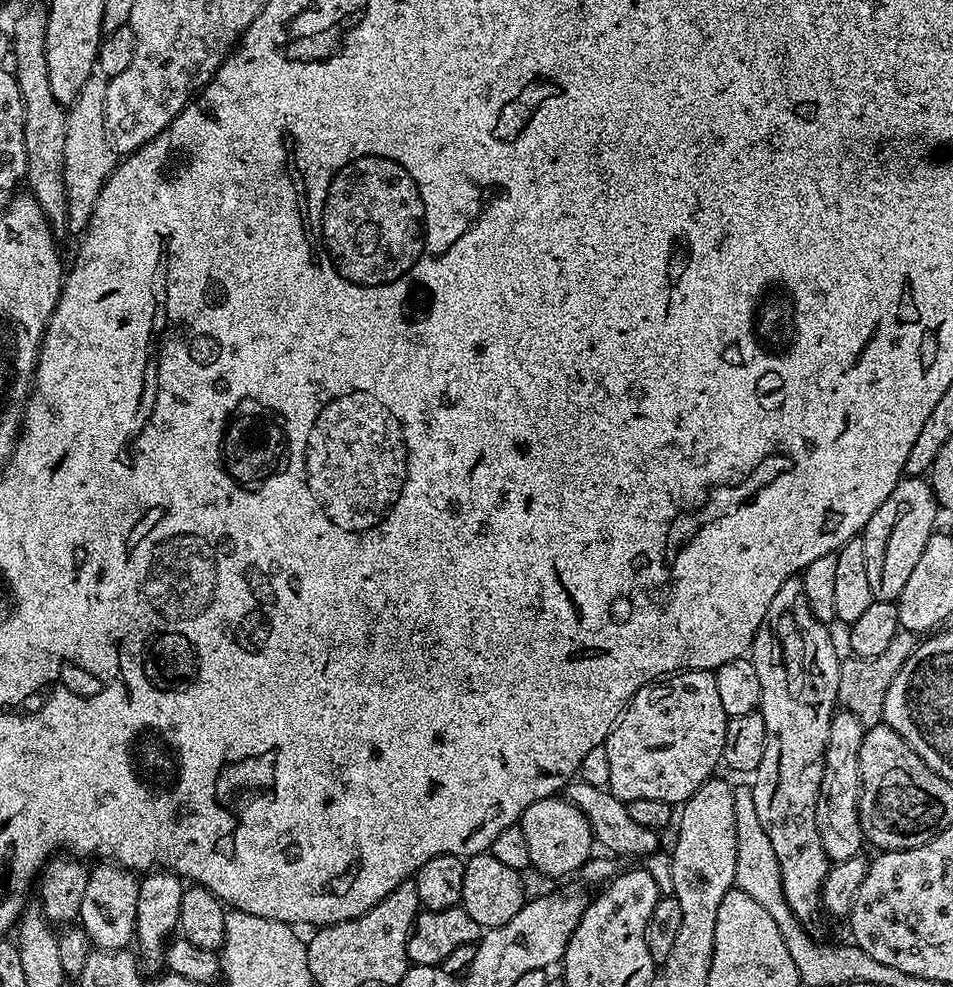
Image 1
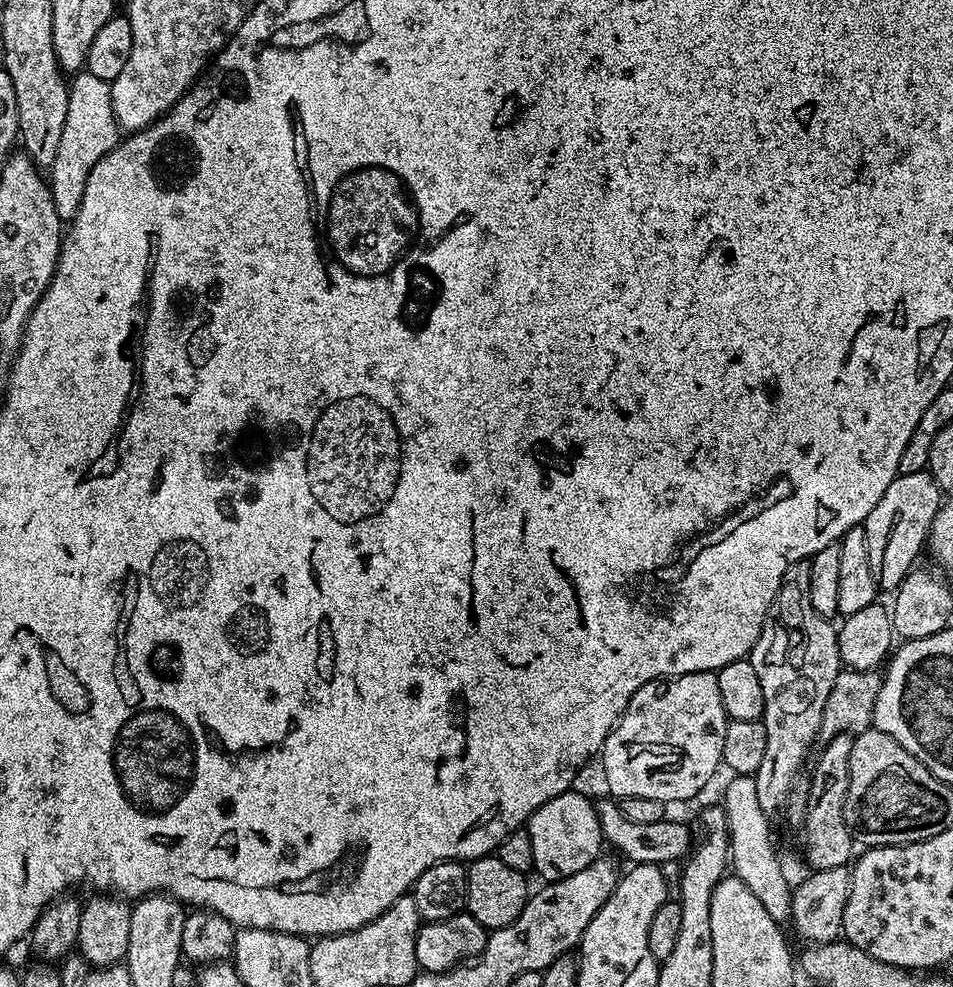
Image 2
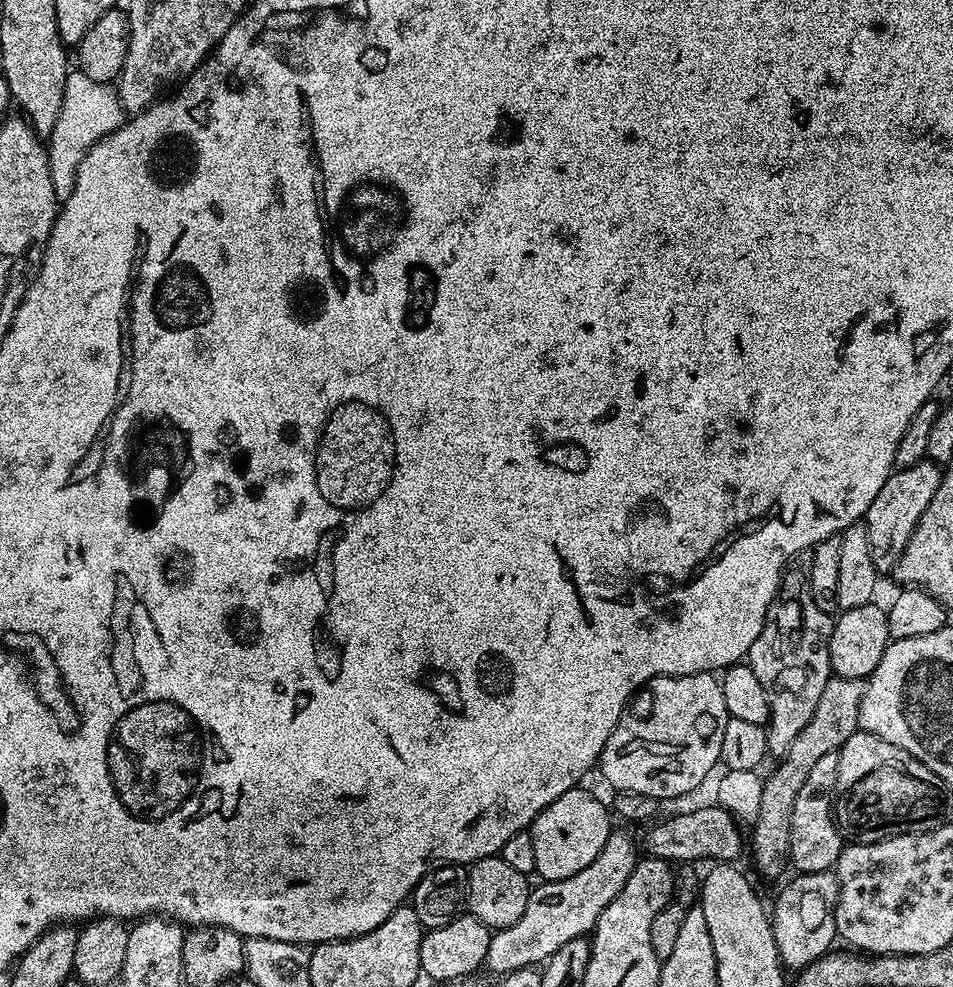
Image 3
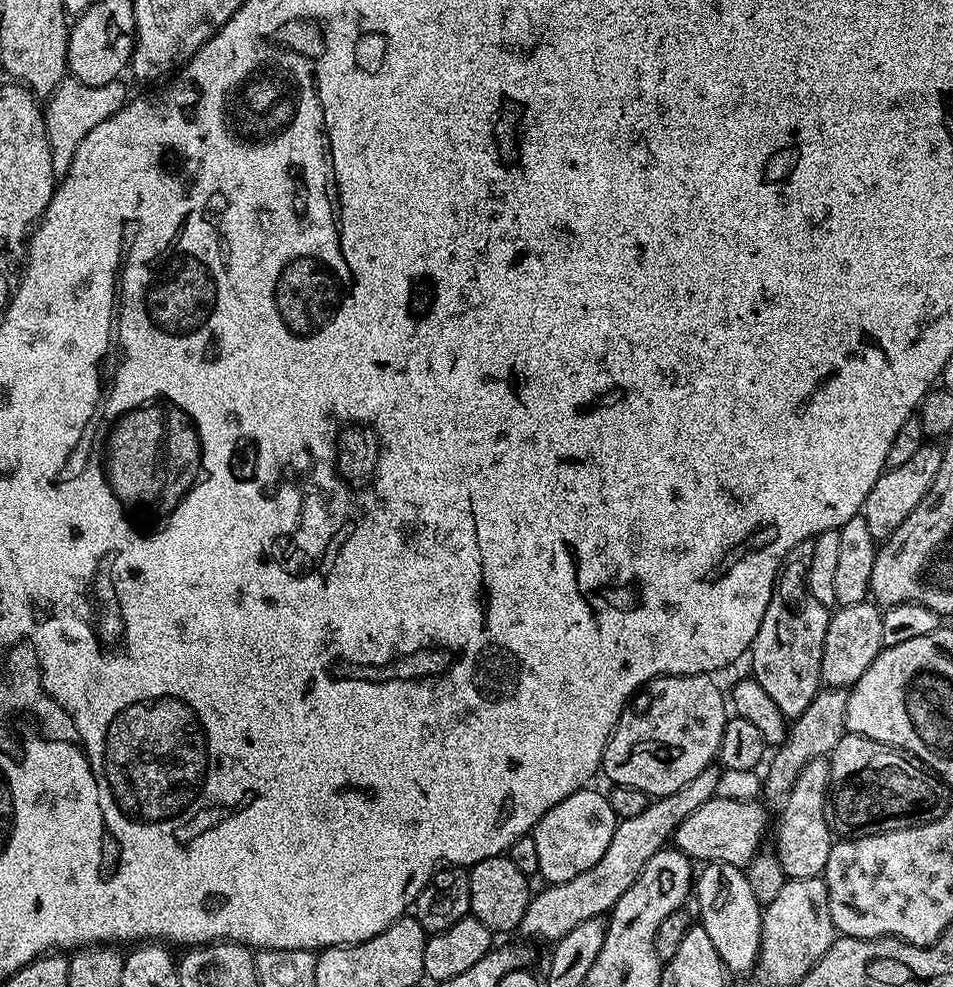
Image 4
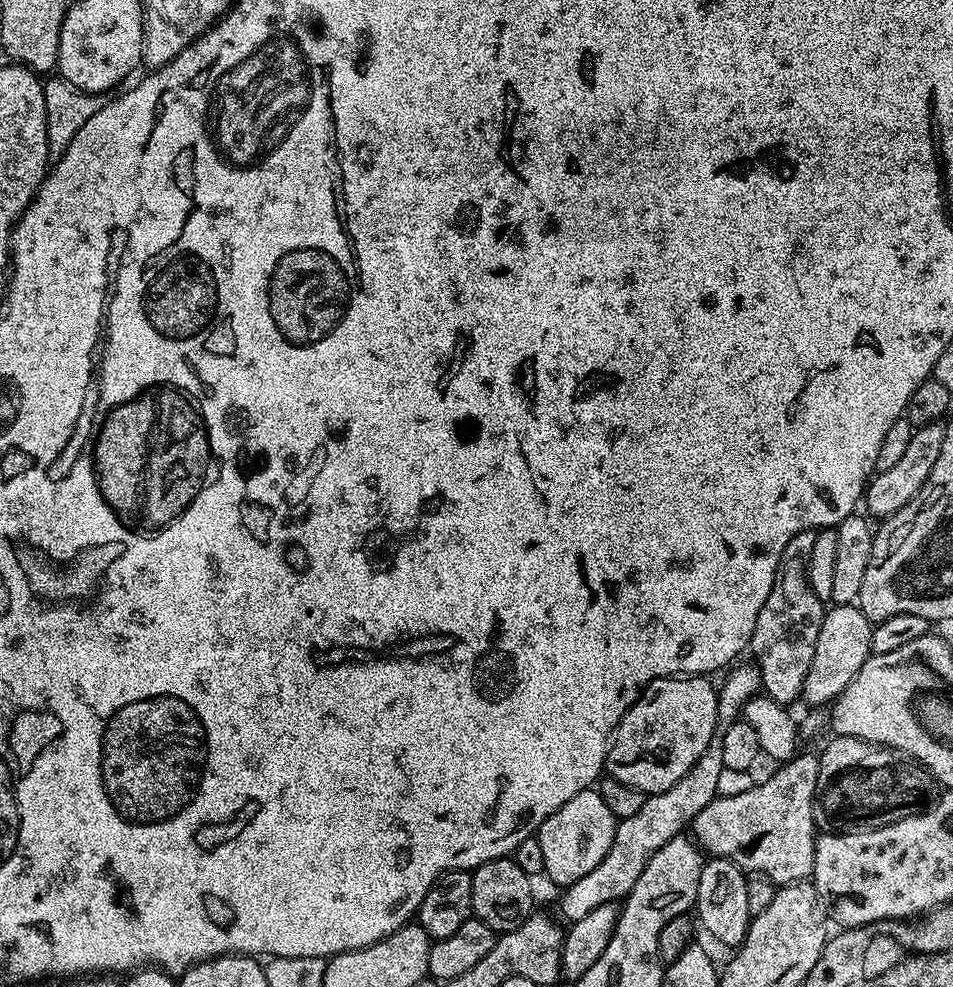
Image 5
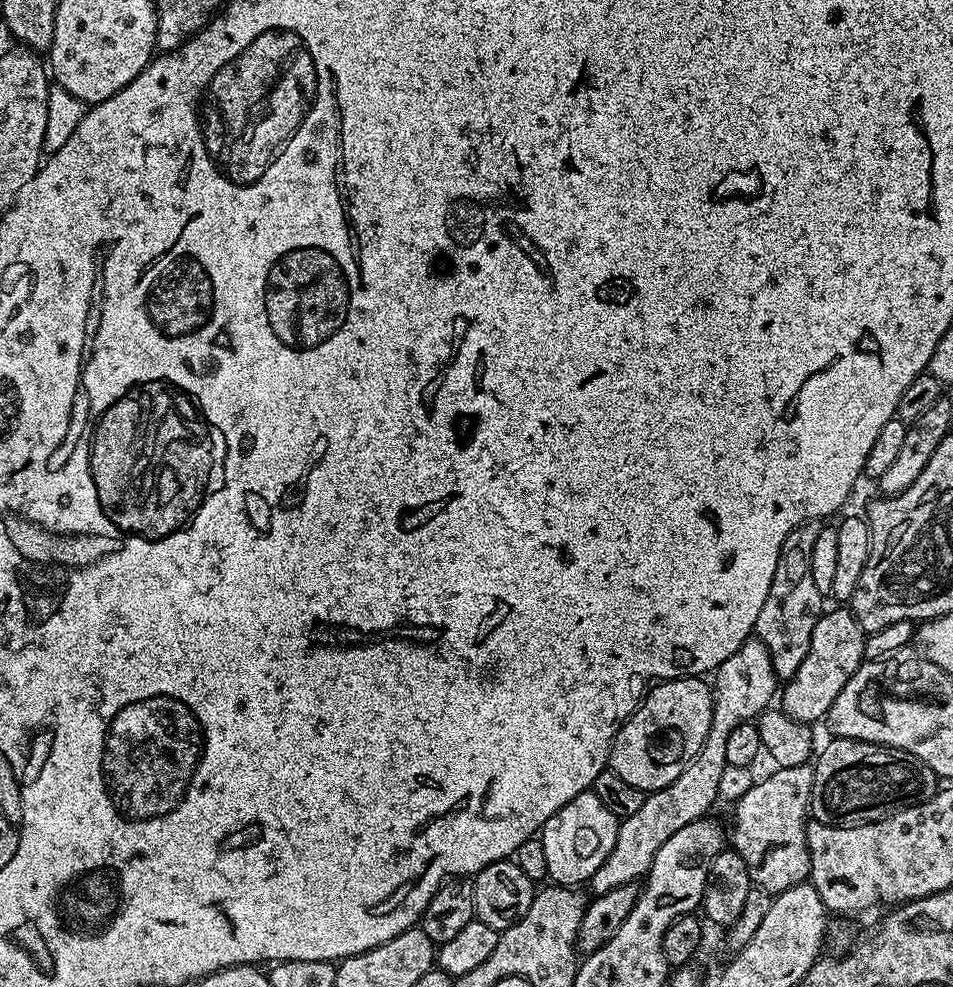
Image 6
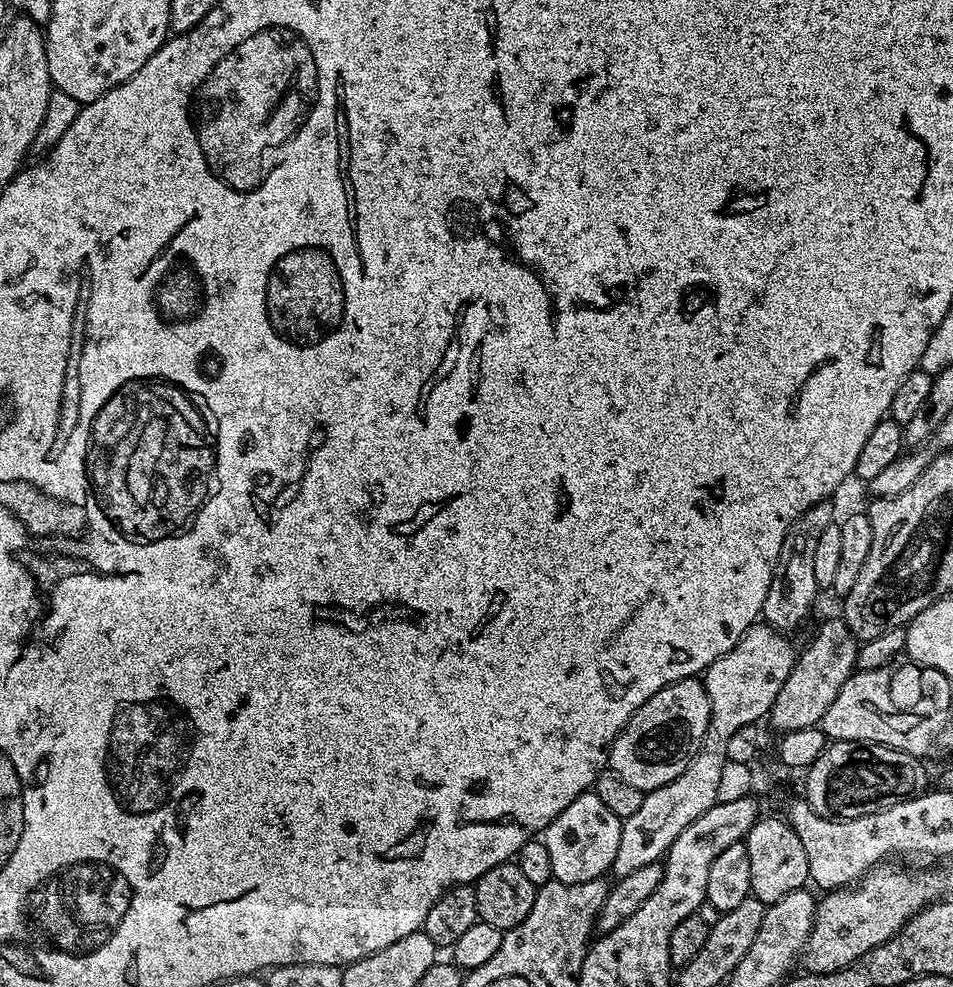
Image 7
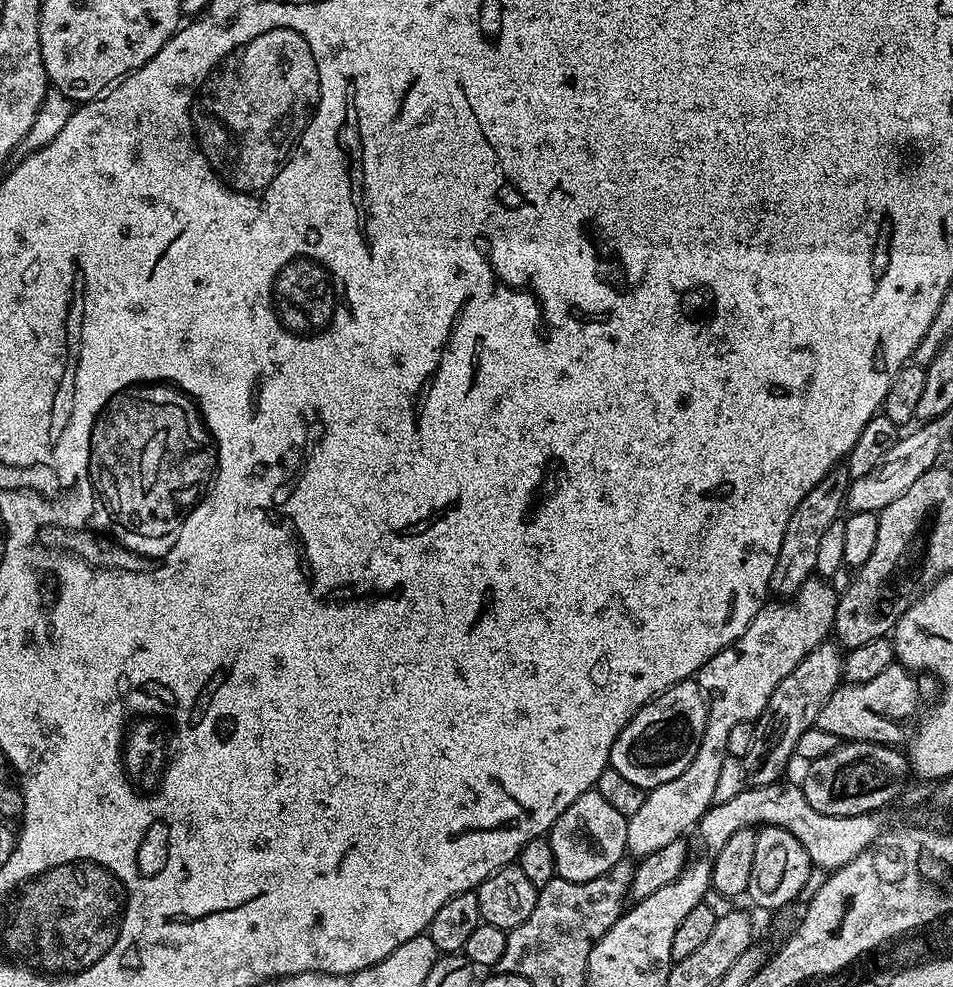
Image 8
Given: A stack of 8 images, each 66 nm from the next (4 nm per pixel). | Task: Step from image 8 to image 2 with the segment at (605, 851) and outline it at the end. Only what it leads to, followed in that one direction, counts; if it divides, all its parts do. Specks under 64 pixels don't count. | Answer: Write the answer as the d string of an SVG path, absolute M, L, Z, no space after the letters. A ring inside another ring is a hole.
M569 790L550 798L550 802L538 806L538 810L534 810L528 819L526 827L530 843L534 845L532 867L535 875L541 876L541 881L570 878L570 874L578 874L578 870L586 870L586 866L601 859L600 847L605 847L606 841L600 829L595 803L576 791Z

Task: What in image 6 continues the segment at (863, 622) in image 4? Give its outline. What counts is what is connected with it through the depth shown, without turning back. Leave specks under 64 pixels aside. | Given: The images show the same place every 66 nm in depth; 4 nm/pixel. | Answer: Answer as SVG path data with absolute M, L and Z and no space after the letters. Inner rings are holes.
M829 607L818 618L814 626L814 634L810 638L810 650L806 650L806 658L802 660L802 666L783 685L778 696L778 704L783 712L803 724L815 725L816 720L823 721L827 717L830 706L834 698L838 698L842 686L850 682L850 678L865 661L866 634L858 618L854 618L851 607L836 607L840 608Z

